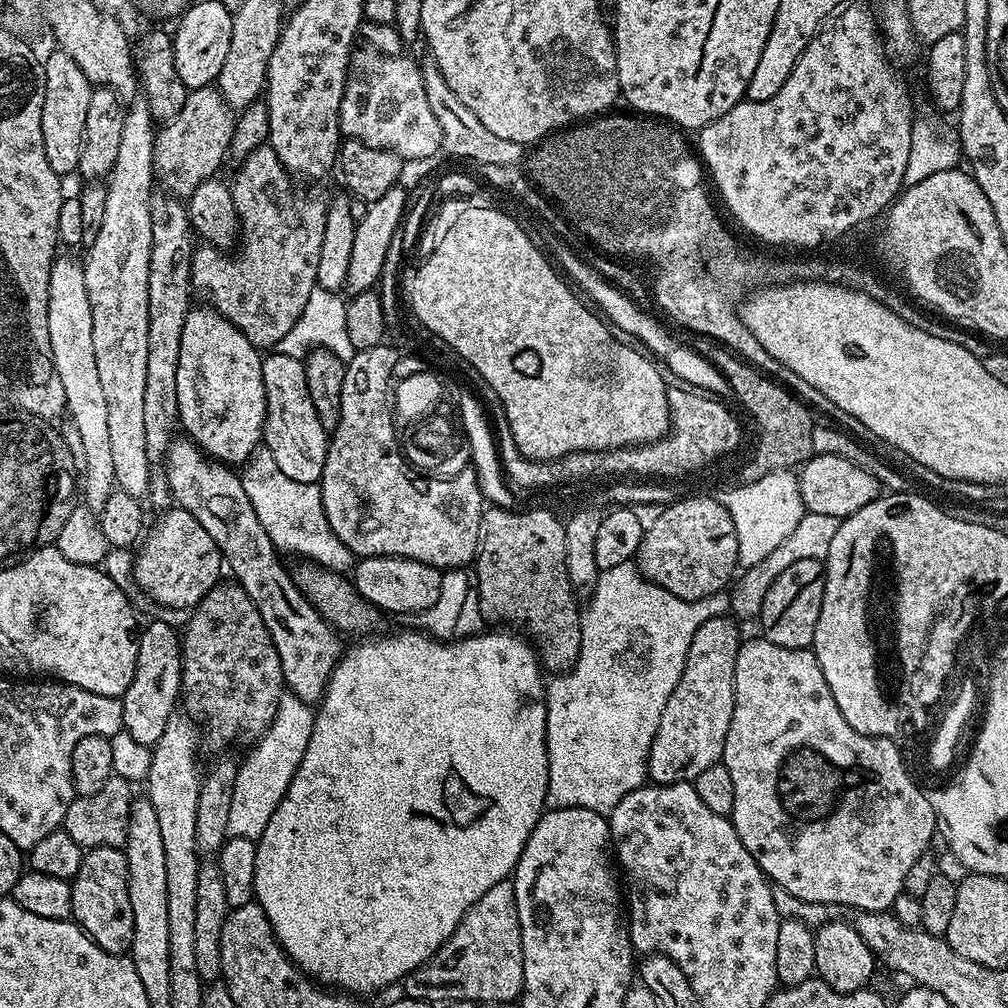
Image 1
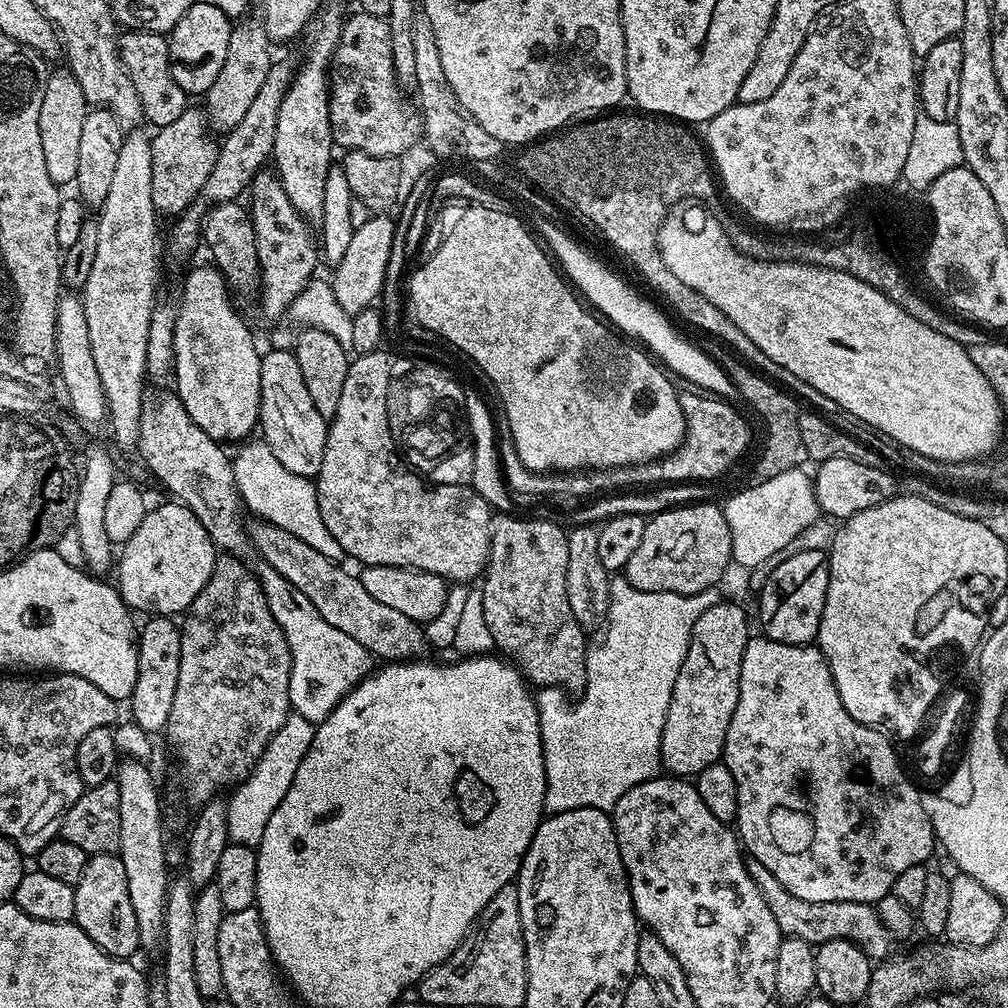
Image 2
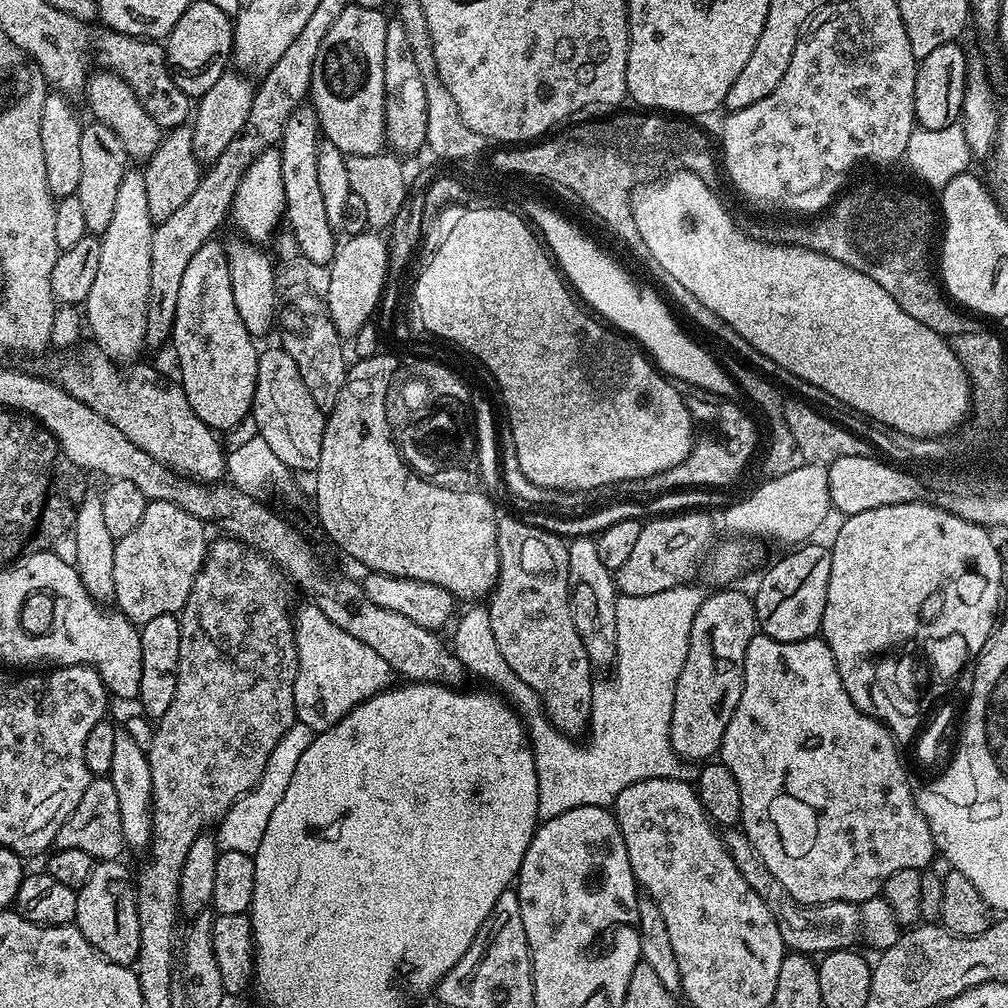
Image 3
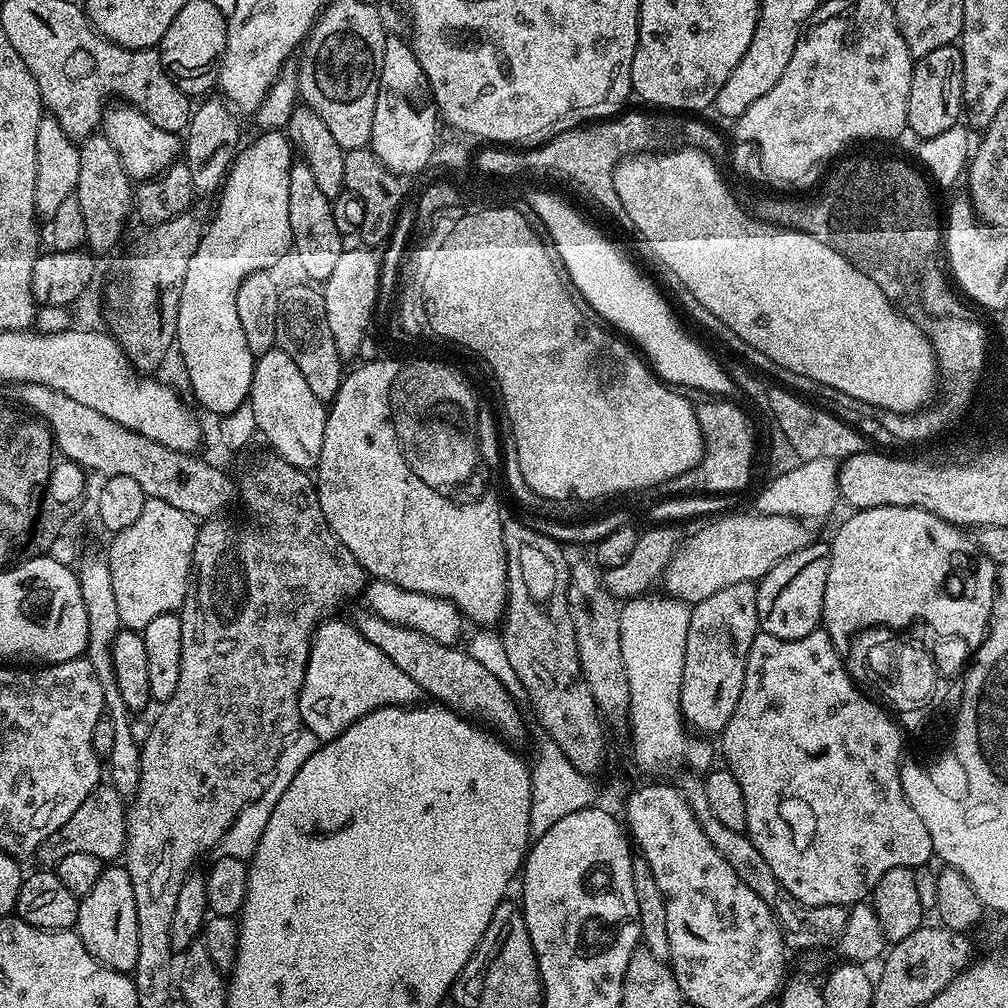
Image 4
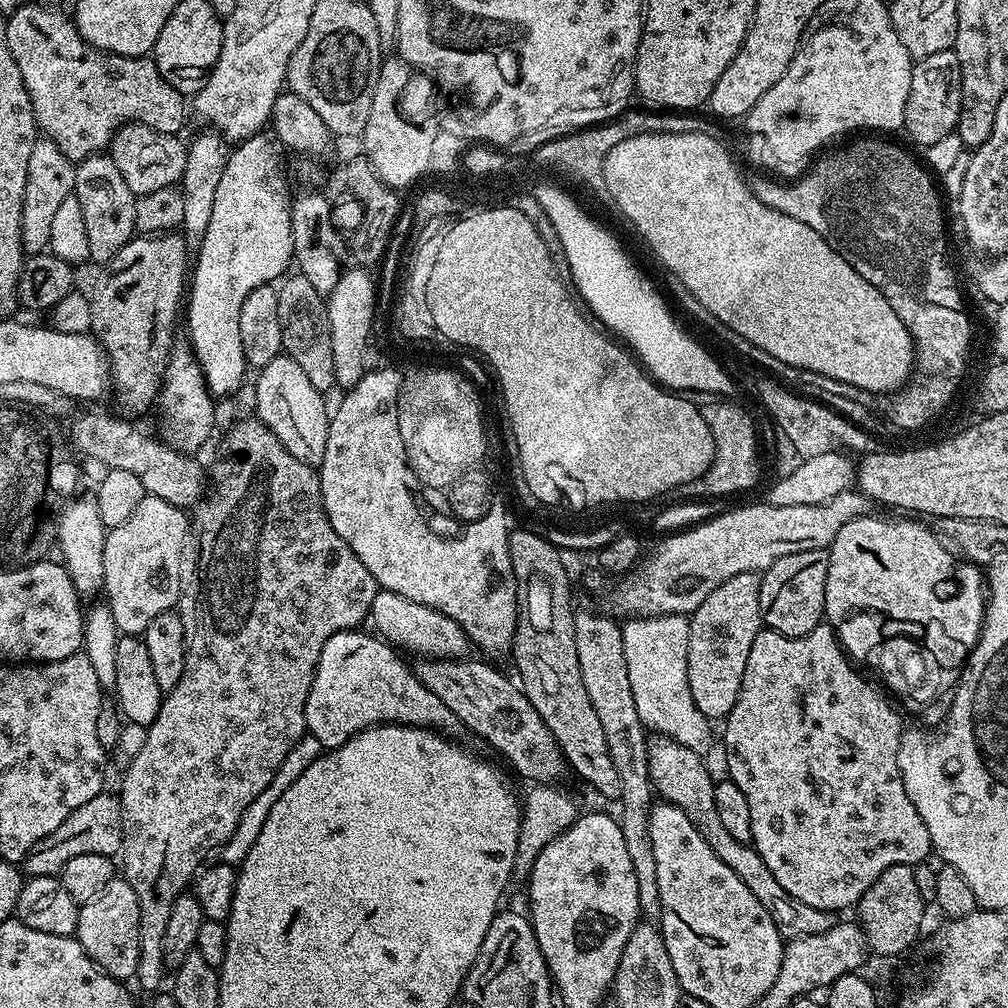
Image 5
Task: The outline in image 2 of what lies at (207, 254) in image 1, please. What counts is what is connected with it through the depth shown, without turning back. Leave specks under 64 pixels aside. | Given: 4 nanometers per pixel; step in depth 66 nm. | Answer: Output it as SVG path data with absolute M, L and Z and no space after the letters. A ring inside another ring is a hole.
M268 170L257 172L250 185L251 192L250 215L260 263L260 312L266 319L276 320L291 309L300 292L313 279L316 260L318 264L318 244L308 221L301 218L294 206L290 206L290 198L286 198L279 176Z

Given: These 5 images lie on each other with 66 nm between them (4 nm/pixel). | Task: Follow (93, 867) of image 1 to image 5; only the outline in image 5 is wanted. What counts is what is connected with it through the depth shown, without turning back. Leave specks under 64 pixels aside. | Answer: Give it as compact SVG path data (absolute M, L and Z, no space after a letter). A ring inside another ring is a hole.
M114 878L108 883L106 890L102 890L102 894L80 905L75 937L101 972L112 976L115 980L128 982L135 977L138 970L139 925L138 894L134 894L127 880Z

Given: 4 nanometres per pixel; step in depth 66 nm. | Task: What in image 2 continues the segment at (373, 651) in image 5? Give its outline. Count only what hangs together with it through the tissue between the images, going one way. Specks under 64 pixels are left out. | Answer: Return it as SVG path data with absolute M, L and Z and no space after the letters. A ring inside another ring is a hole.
M261 559L255 563L256 581L270 606L274 622L278 622L290 648L288 697L292 703L291 711L311 724L321 724L332 713L334 706L342 702L345 694L373 671L374 657L366 650L366 646L362 646L362 642L354 642L354 638L330 626L330 622L326 622L326 618L314 610L314 602L310 602L310 598L306 598L298 586L286 582L286 578L282 578L274 566Z

